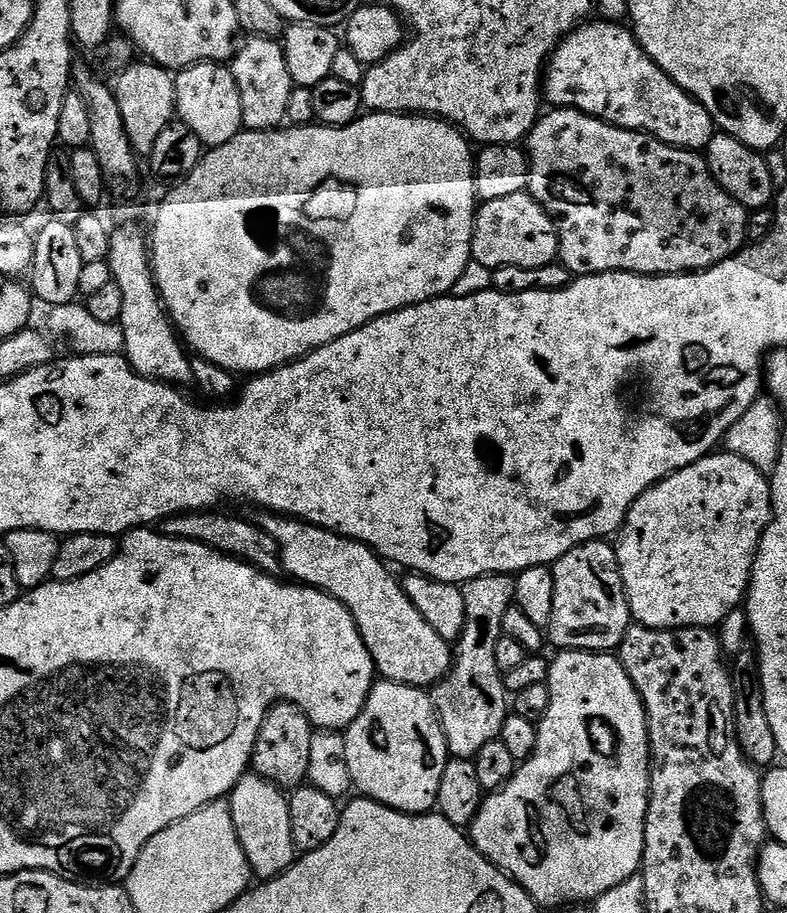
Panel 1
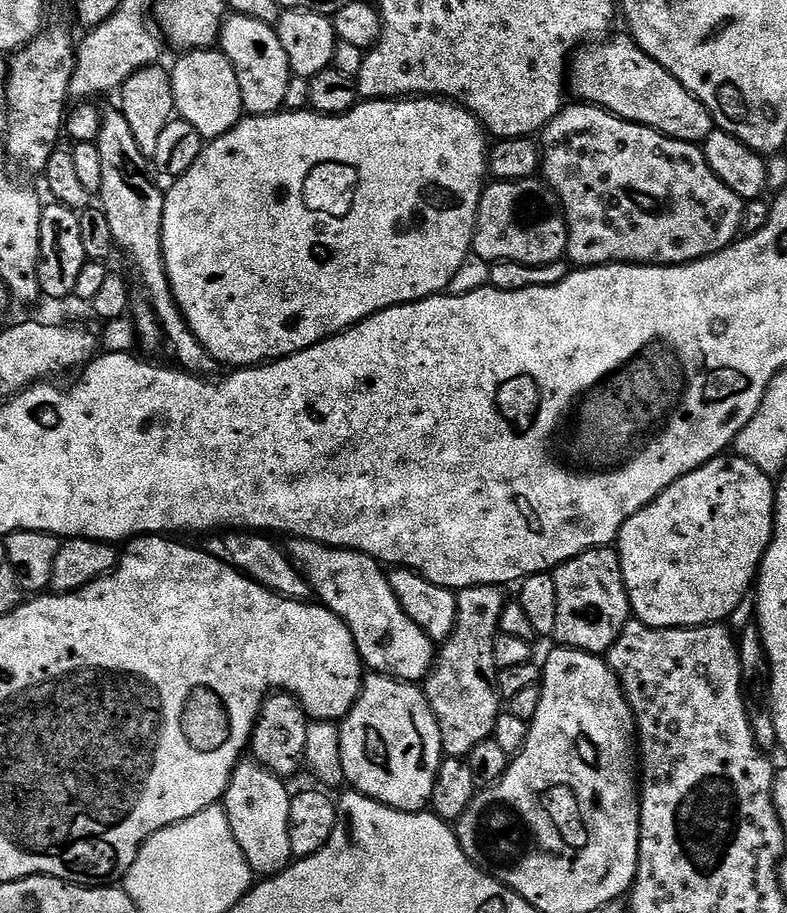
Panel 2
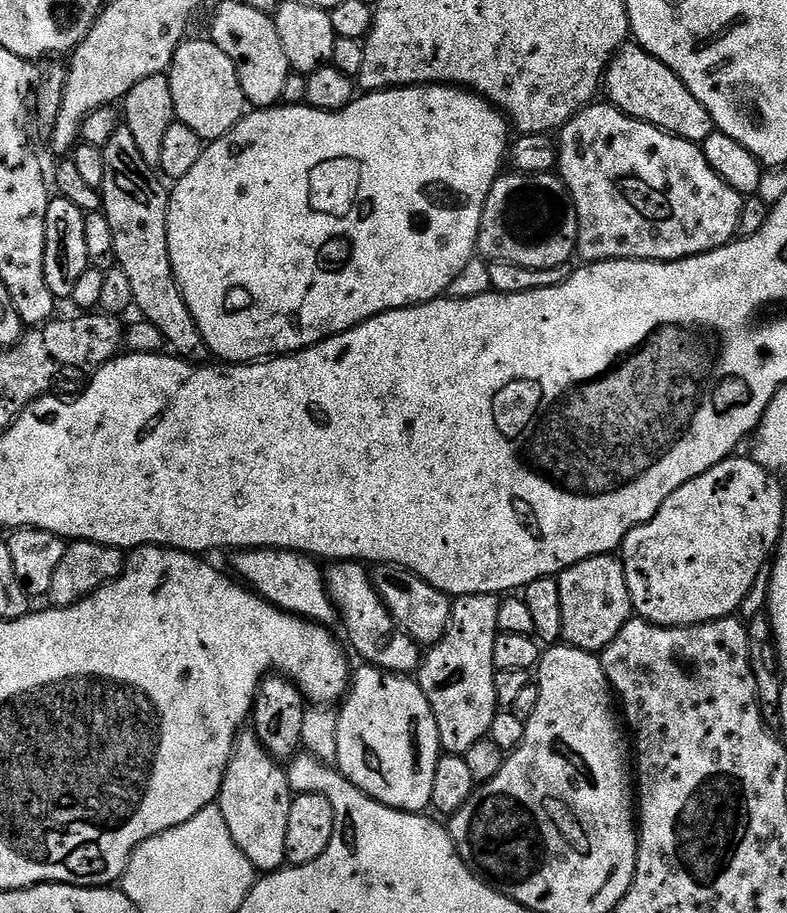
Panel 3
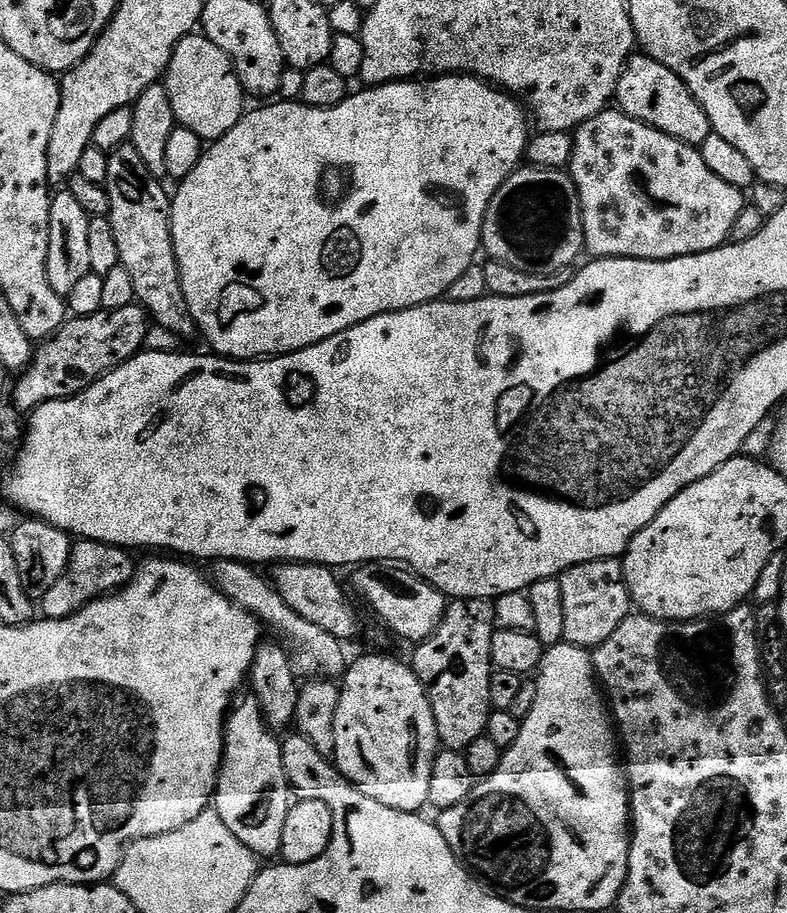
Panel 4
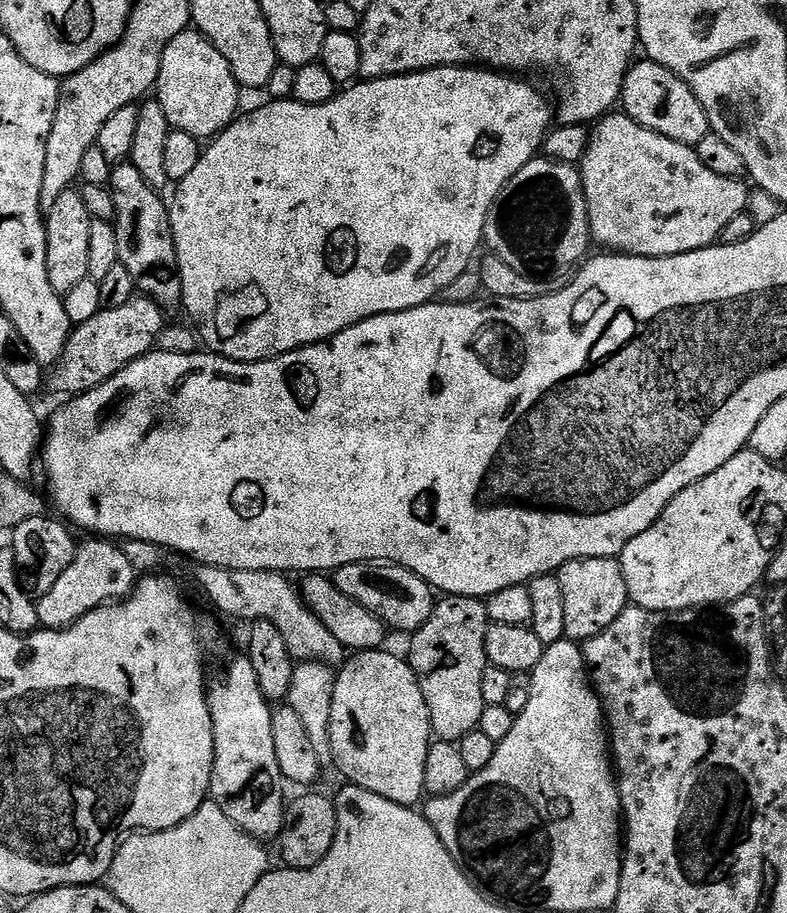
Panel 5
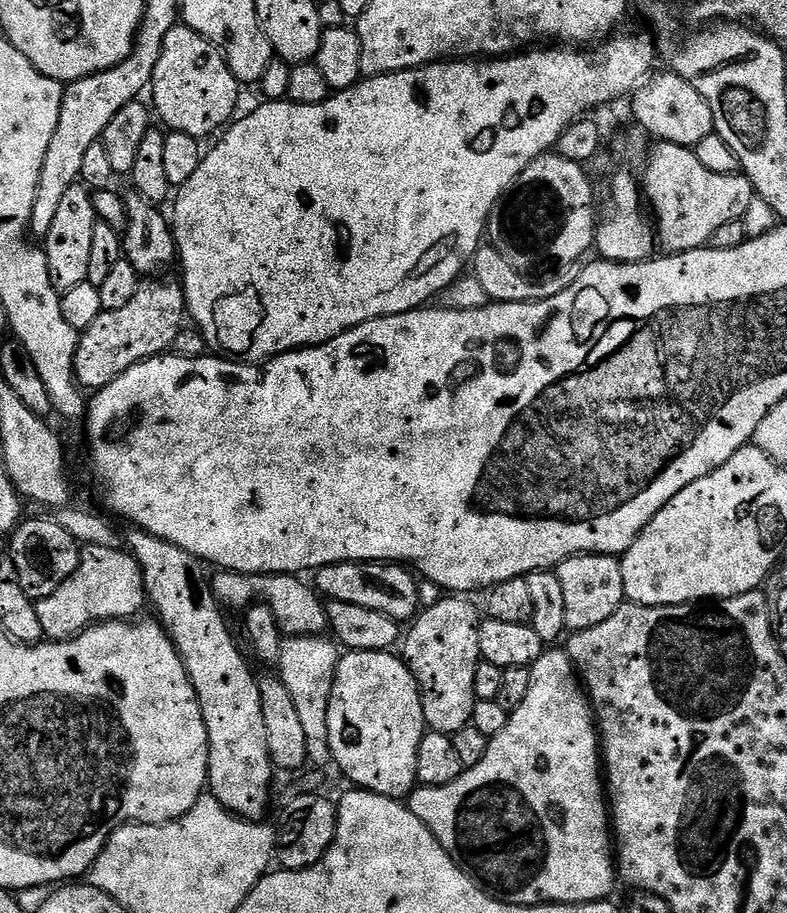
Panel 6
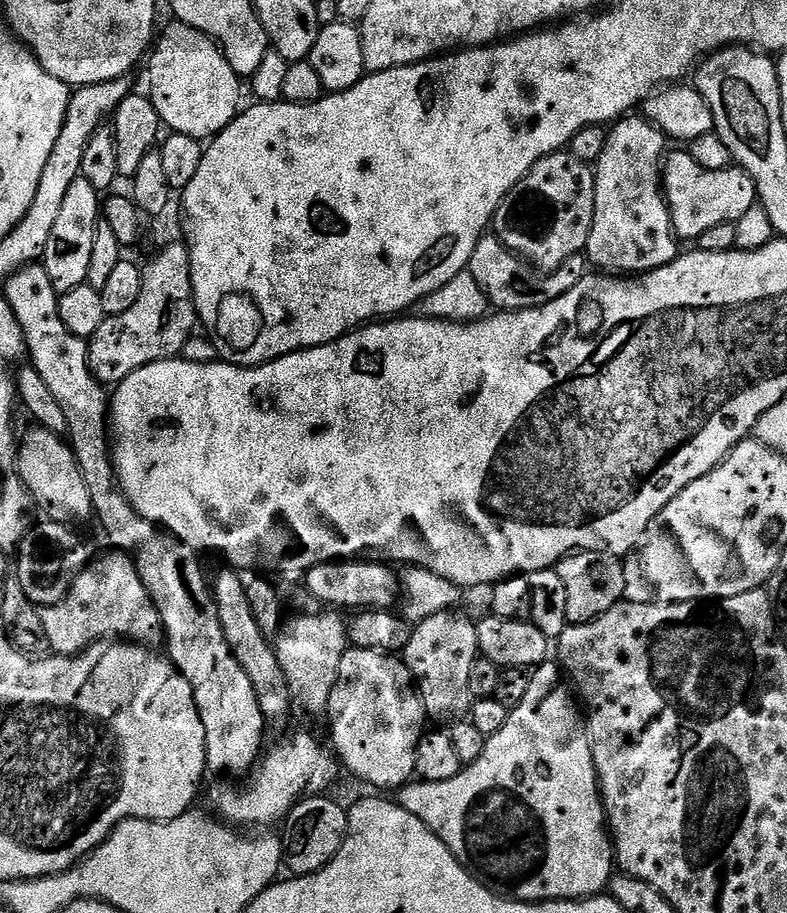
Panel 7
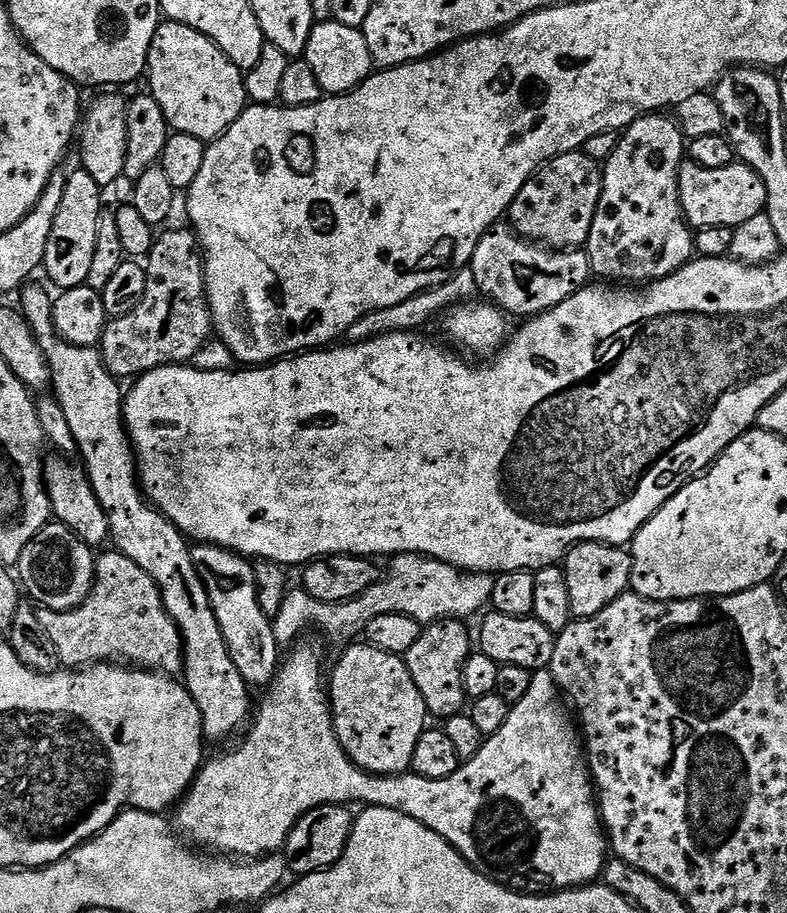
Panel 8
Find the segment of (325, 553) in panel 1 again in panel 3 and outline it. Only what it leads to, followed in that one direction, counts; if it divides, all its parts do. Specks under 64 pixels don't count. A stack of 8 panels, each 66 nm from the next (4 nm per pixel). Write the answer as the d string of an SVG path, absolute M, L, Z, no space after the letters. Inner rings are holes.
M336 562L329 568L332 569L324 572L324 584L336 607L339 623L344 623L344 632L352 643L351 651L356 651L365 665L381 668L384 672L415 673L422 659L421 645L396 625L388 607L374 590L369 569L360 562Z

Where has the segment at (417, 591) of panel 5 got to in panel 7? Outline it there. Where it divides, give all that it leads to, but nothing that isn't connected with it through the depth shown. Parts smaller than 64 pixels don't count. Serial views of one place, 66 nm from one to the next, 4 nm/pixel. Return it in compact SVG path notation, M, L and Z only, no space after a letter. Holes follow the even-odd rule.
M349 558L339 562L319 564L309 568L305 573L304 586L321 605L331 606L336 610L388 610L392 603L399 601L402 596L402 580L399 575L391 572L389 565L367 564L364 558Z

